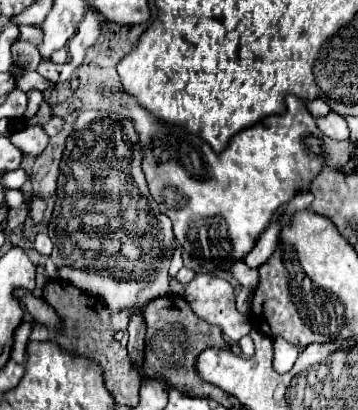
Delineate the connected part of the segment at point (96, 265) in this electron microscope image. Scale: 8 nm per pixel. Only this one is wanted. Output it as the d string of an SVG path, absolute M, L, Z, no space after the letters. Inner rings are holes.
M84 111L72 125L72 131L66 139L66 149L60 161L56 203L48 223L48 235L54 243L52 261L60 269L60 279L76 285L80 291L98 297L110 309L132 307L136 315L128 327L128 353L134 363L140 363L144 357L144 333L146 323L140 317L140 309L158 297L168 297L172 293L168 281L168 267L178 241L172 233L172 221L158 213L156 201L150 199L144 173L140 169L142 149L138 145L138 135L132 121L122 119L116 113L108 111ZM106 241L106 255L98 255L96 247L102 247Z

